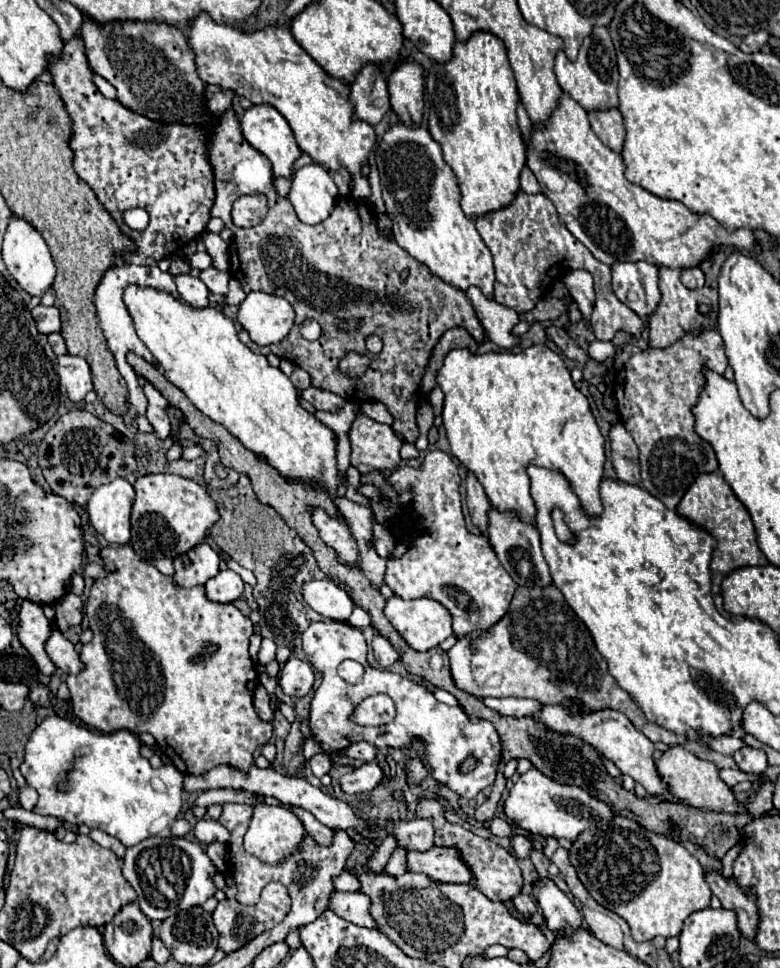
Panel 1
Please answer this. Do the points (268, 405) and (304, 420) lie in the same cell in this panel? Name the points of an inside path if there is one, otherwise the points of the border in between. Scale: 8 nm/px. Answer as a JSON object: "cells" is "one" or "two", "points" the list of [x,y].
{"cells":"one","points":[[286,413]]}

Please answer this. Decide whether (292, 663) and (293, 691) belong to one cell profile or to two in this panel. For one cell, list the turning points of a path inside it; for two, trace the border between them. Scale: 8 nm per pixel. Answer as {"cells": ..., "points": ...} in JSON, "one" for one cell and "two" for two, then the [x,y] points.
{"cells":"one","points":[[292,678]]}

